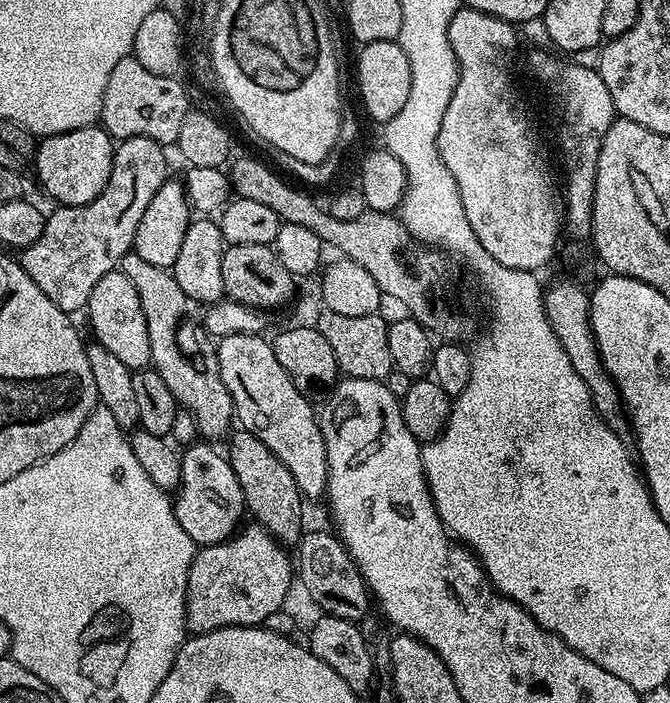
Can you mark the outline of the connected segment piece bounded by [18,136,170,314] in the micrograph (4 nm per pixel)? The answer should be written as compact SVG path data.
M126 138L119 141L115 145L112 154L112 169L110 170L110 178L106 182L106 186L102 190L102 194L98 194L98 198L94 198L89 204L73 204L71 206L60 206L55 210L57 212L48 212L44 221L44 229L42 230L42 238L38 238L38 242L34 242L31 246L23 249L19 253L18 259L21 266L26 270L26 274L30 274L30 278L34 278L34 283L38 285L38 290L42 290L42 294L46 294L46 298L50 298L50 302L54 302L54 306L58 306L62 311L69 314L83 313L90 302L90 294L94 294L94 286L98 286L98 281L106 274L117 271L120 259L128 252L133 251L132 243L134 242L134 234L138 230L138 222L142 222L142 214L146 214L146 206L150 206L150 198L154 198L154 194L158 194L158 190L163 186L165 180L169 179L168 172L168 156L165 145L154 142L154 138Z

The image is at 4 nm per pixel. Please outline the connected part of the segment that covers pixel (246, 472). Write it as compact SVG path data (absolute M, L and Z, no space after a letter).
M236 430L227 437L226 455L234 474L238 478L238 486L244 495L244 507L253 516L255 523L271 534L281 546L295 546L305 531L304 504L298 486L294 482L294 474L278 462L274 455L254 434Z

